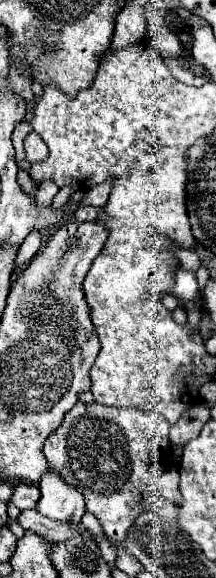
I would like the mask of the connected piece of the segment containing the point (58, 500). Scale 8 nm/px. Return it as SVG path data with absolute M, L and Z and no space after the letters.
M51 470L41 478L39 488L41 488L41 500L37 510L43 516L73 524L81 522L81 516L85 514L85 500L79 490L71 488L59 474Z

